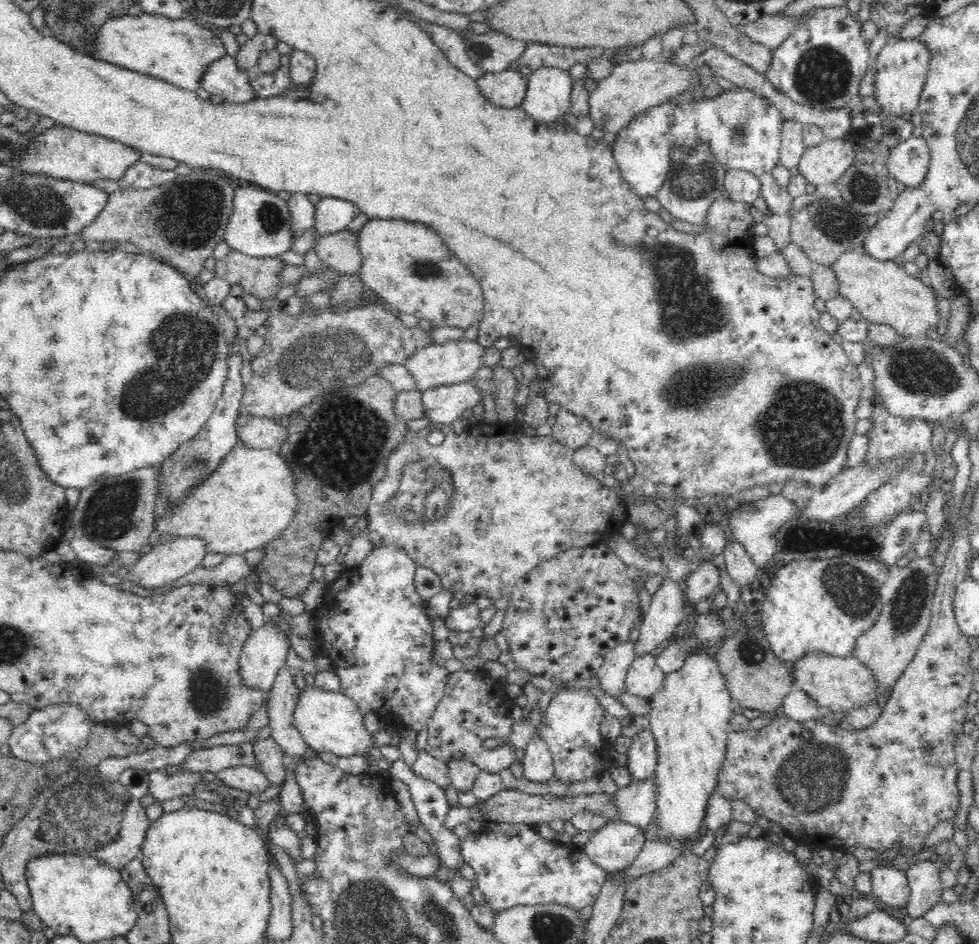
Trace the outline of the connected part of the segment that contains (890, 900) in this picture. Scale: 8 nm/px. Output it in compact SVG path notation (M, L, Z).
M881 865L871 870L871 894L896 910L904 910L909 904L911 888L906 872Z

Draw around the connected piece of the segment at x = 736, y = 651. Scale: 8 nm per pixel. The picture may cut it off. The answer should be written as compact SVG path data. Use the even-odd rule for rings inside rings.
M739 619L735 622L733 633L714 652L726 690L731 695L731 701L738 707L773 714L794 690L794 680L784 662L776 658L759 622L745 624Z

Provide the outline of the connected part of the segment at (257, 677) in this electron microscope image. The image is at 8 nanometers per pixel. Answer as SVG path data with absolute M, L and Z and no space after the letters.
M270 622L252 632L240 655L241 675L248 686L256 686L265 692L274 684L278 671L286 667L288 650L292 646L290 635L278 626L280 622Z

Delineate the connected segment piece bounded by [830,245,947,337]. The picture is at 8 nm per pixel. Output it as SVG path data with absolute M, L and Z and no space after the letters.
M863 245L856 246L830 266L839 278L839 294L847 298L862 318L878 324L888 324L901 337L916 337L930 334L936 328L942 333L947 320L940 316L936 290L928 288L918 277L906 272L899 260L881 261L870 256Z

